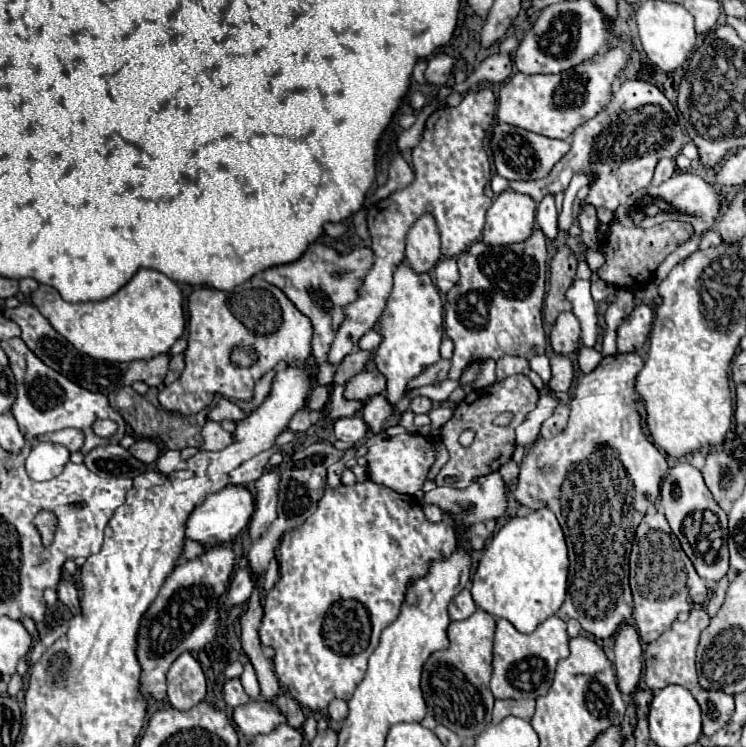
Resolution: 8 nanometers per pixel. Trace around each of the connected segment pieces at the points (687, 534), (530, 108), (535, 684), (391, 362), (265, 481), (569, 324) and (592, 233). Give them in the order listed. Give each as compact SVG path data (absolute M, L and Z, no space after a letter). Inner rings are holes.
M677 461L661 481L661 507L671 525L671 531L679 539L683 551L693 561L697 573L709 583L719 581L729 573L729 551L727 551L727 515L715 503L707 489L701 471L689 461Z
M621 39L619 47L609 49L607 53L597 55L593 61L585 61L585 63L581 63L581 65L569 69L569 71L563 71L559 75L515 73L513 77L509 77L511 81L505 83L501 87L501 91L499 91L499 97L497 97L497 119L501 123L509 123L513 127L521 127L521 129L527 129L527 131L533 131L533 133L539 133L539 135L545 135L545 137L551 137L551 139L569 139L571 133L575 131L575 127L579 127L587 119L595 117L605 107L605 103L611 99L611 87L621 77L625 65L629 61L631 51L633 51L633 45L629 45L627 41Z
M557 615L539 623L533 633L519 633L507 619L497 619L495 641L493 641L493 673L491 693L495 699L537 699L547 695L555 677L555 665L559 659L569 655L569 635L565 621Z
M401 263L393 275L393 291L387 307L379 317L381 343L373 353L373 363L387 379L387 397L397 403L407 381L417 377L425 367L439 361L439 345L443 339L443 301L429 273L415 273L407 263Z
M279 471L263 473L255 481L255 511L251 515L249 533L251 539L259 539L261 533L275 521L277 517L277 487L279 487Z
M559 313L555 325L551 327L549 343L551 343L553 351L561 353L561 355L569 355L579 349L581 329L579 329L579 321L575 319L573 313Z
M581 205L581 213L577 215L577 223L581 227L581 241L585 247L593 247L597 243L597 209Z

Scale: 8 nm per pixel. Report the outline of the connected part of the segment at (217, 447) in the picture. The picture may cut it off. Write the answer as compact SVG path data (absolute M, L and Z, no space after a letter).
M207 421L201 427L201 437L205 451L221 451L231 443L231 435L215 421Z

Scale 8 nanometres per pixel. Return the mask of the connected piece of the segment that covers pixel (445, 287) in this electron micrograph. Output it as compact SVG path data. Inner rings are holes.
M439 259L439 263L435 265L435 279L437 279L437 287L439 291L447 293L455 287L455 283L459 281L459 269L457 269L457 261L455 259Z

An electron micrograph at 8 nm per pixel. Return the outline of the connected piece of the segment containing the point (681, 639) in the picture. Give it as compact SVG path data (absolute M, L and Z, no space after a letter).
M691 611L685 623L675 621L659 639L645 647L645 683L649 689L659 691L667 685L683 685L689 691L697 691L697 669L695 669L695 649L699 643L699 633L709 625L709 615L701 611Z

